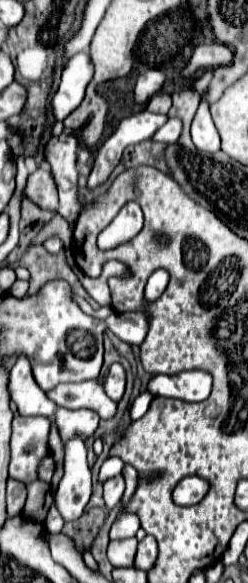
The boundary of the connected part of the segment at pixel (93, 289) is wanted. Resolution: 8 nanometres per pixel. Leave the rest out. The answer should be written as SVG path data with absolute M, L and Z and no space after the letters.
M74 267L74 273L78 275L80 283L84 285L84 289L88 291L88 295L98 301L98 305L110 305L110 291L108 291L108 285L106 285L106 279L104 277L98 277L98 279L90 279L88 275L84 275L78 267Z

